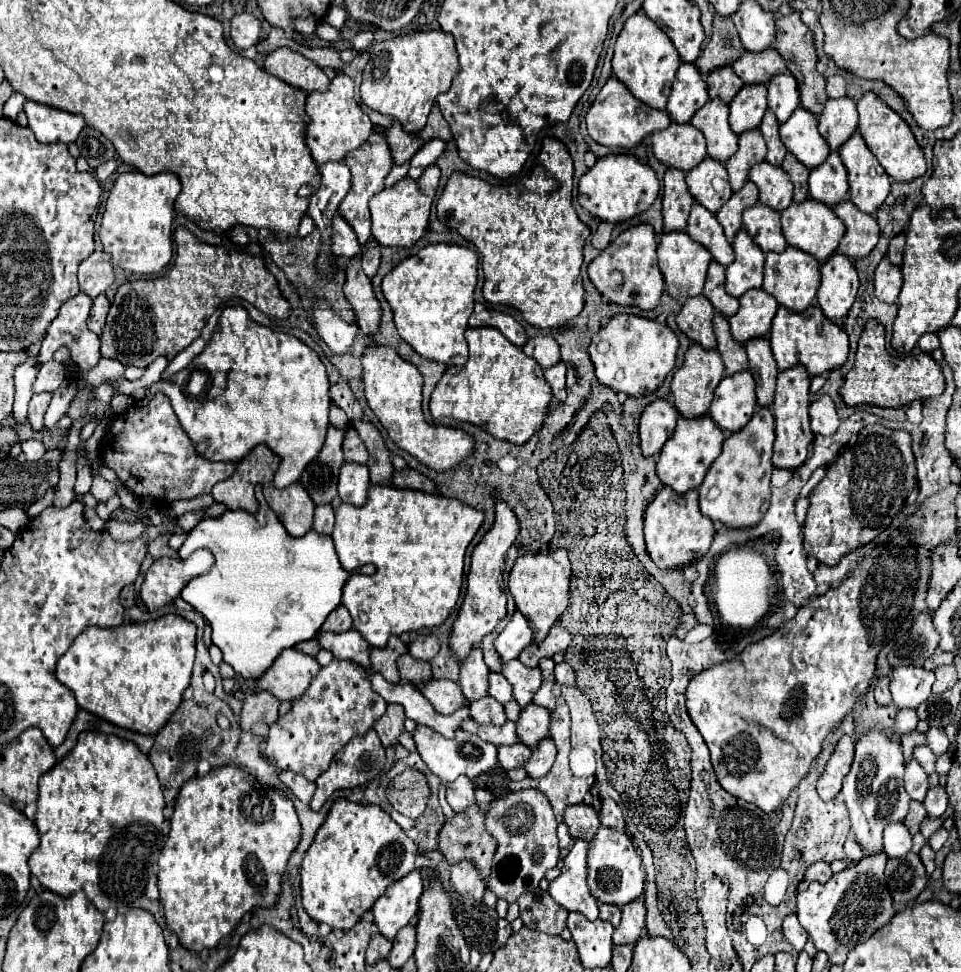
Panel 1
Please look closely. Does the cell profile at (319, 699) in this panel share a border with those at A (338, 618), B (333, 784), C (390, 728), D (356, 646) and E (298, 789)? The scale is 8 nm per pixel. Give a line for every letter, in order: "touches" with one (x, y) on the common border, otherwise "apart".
A: apart
B: touches (339, 751)
C: touches (380, 716)
D: touches (343, 659)
E: touches (300, 773)

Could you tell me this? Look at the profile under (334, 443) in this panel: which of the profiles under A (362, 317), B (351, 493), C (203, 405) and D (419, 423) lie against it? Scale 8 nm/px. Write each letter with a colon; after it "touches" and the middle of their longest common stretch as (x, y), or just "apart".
A: apart
B: touches (338, 479)
C: touches (317, 454)
D: apart

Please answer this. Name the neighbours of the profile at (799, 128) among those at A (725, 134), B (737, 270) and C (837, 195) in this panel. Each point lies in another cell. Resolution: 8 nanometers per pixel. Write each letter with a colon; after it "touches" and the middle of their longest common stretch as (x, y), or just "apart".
A: apart
B: apart
C: touches (822, 162)

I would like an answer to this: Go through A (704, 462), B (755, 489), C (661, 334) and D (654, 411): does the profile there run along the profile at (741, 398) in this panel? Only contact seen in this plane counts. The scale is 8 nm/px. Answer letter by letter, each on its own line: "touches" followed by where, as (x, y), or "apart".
A: touches (717, 423)
B: touches (745, 423)
C: apart
D: apart

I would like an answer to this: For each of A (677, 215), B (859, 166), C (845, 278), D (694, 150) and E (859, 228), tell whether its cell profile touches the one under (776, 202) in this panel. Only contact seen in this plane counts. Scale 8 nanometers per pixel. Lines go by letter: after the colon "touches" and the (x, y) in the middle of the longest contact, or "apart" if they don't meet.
A: apart
B: apart
C: apart
D: apart
E: apart

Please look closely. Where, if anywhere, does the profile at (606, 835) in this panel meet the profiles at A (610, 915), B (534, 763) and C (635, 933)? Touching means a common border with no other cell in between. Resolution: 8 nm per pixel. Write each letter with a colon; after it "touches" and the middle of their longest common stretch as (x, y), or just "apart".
A: touches (610, 903)
B: apart
C: touches (630, 902)

